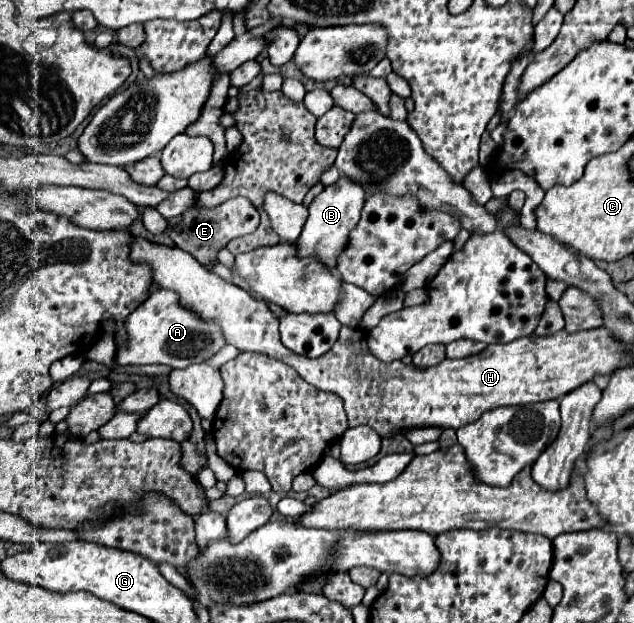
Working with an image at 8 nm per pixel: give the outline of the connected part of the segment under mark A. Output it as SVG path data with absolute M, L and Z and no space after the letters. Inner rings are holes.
M159 289L151 293L147 301L143 301L133 315L127 317L125 329L127 329L127 347L117 349L117 361L119 365L151 365L151 363L163 363L171 365L173 369L185 369L191 363L203 363L211 359L215 353L219 353L225 345L223 331L213 323L201 319L191 309L183 307L179 301L179 295L169 289Z

